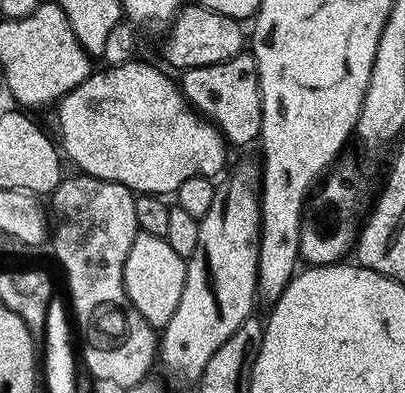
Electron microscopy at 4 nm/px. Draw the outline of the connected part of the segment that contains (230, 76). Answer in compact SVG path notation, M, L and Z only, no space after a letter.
M248 51L222 64L186 68L180 73L179 87L186 100L205 119L221 129L222 136L230 145L249 144L261 135L263 102L255 58Z

